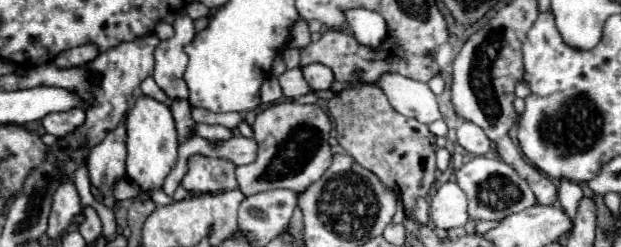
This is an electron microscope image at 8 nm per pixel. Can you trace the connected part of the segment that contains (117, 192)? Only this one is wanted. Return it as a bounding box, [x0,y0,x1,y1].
[113,178,140,201]

